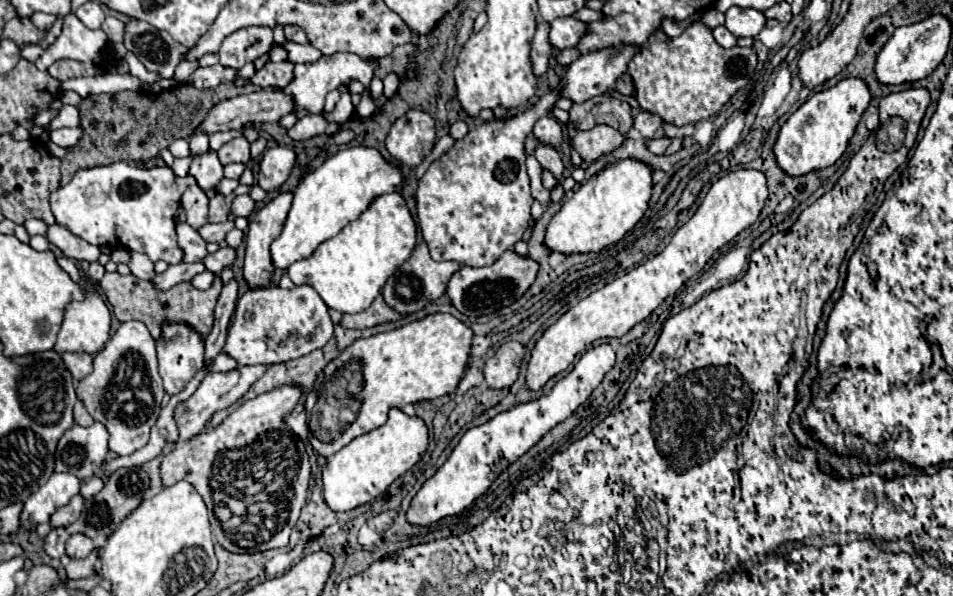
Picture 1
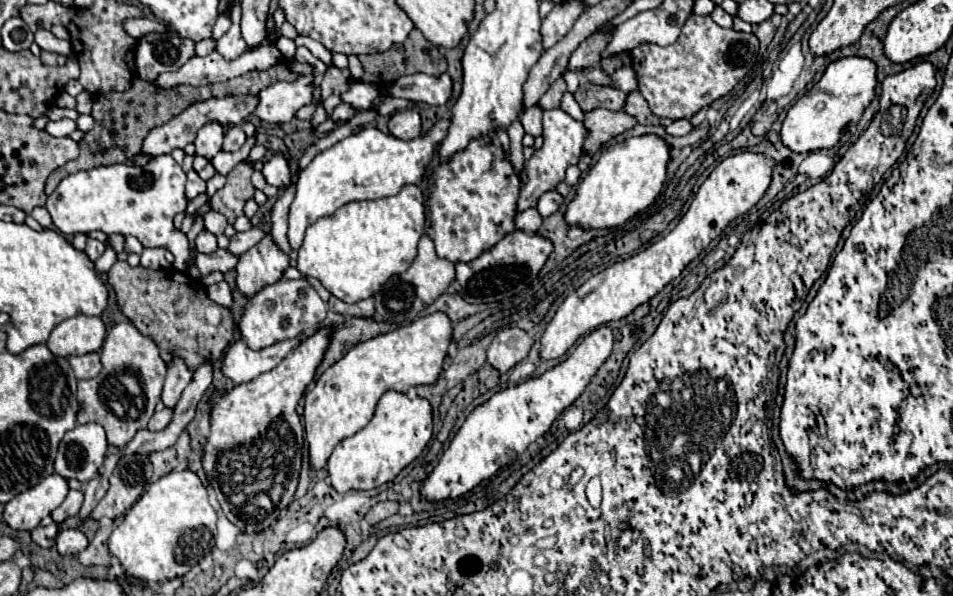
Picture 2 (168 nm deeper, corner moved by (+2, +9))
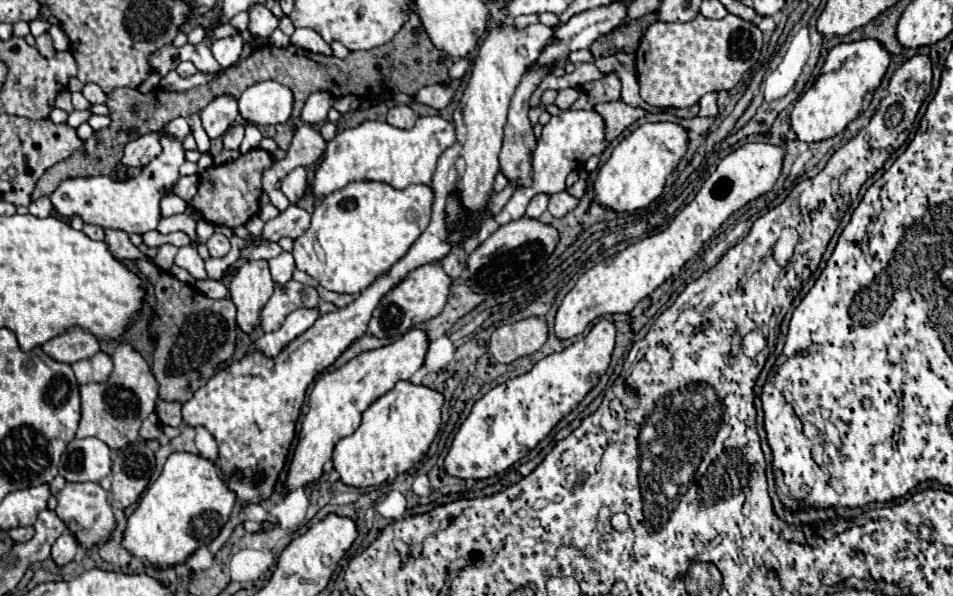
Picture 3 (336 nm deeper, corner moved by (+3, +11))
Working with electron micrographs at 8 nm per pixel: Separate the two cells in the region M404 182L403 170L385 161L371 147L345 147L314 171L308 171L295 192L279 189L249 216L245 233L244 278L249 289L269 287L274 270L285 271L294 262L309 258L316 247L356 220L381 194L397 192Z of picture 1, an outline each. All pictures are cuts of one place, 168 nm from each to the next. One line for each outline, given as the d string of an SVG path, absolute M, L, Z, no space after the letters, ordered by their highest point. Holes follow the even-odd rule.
M345 147L314 171L308 171L293 192L292 205L280 236L272 241L270 253L274 268L285 271L294 262L309 258L316 247L356 220L370 202L381 194L397 192L404 182L403 170L385 161L371 147Z
M279 189L268 200L260 204L249 216L248 229L245 233L246 257L244 259L244 278L249 289L269 287L273 279L274 265L270 253L272 241L280 236L281 230L288 217L292 205L293 193L288 189Z

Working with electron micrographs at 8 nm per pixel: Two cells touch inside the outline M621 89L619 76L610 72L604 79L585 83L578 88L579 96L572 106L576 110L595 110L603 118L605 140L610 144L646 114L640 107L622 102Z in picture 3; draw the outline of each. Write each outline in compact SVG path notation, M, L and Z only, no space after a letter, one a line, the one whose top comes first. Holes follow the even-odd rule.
M610 72L607 77L578 88L579 96L573 103L572 109L592 110L598 103L608 103L621 100L622 84L619 76Z
M622 100L598 103L593 106L592 110L595 110L603 118L605 140L610 144L624 134L630 125L635 126L635 122L646 114L646 111L640 107L631 107Z

